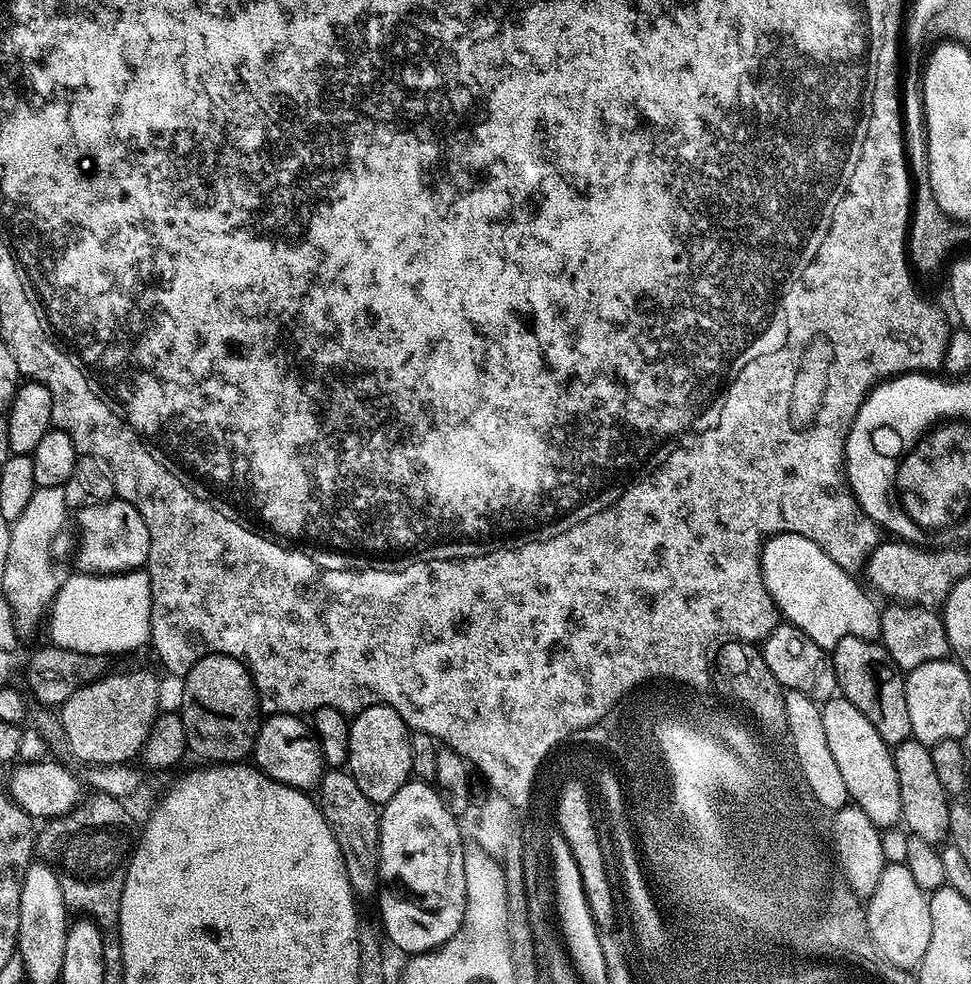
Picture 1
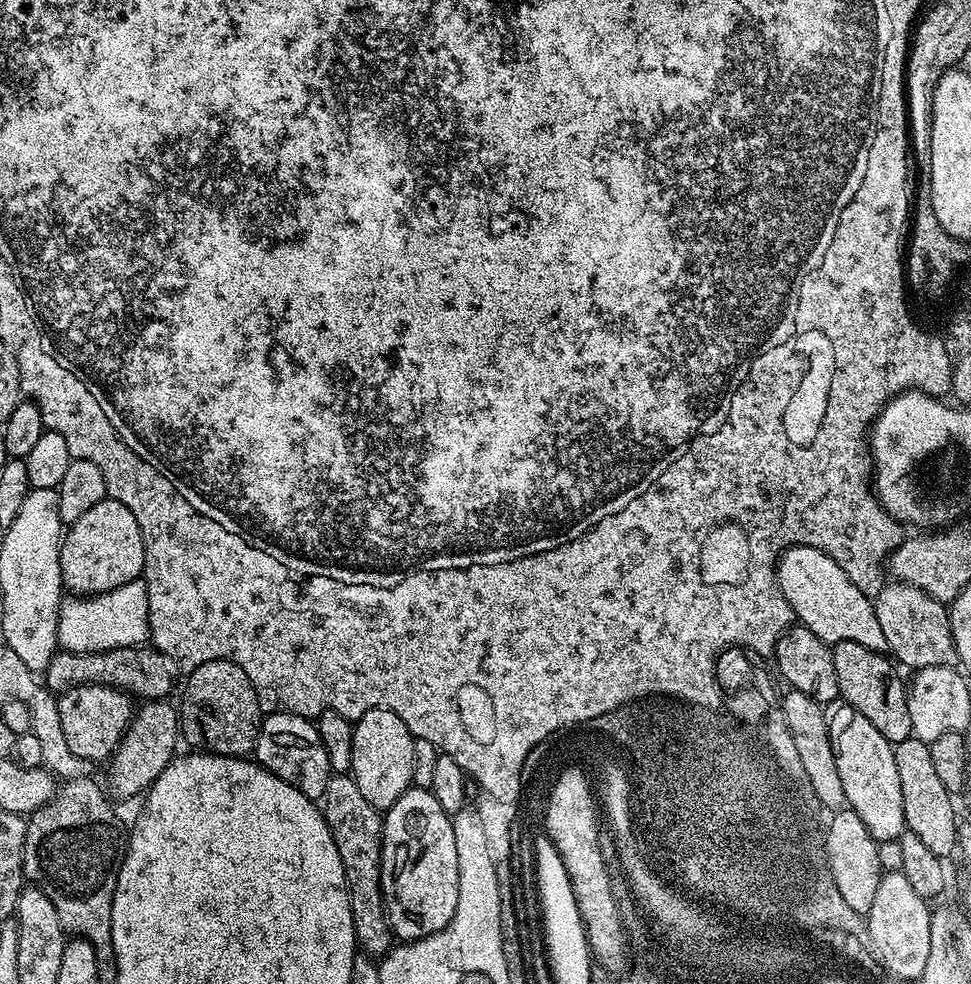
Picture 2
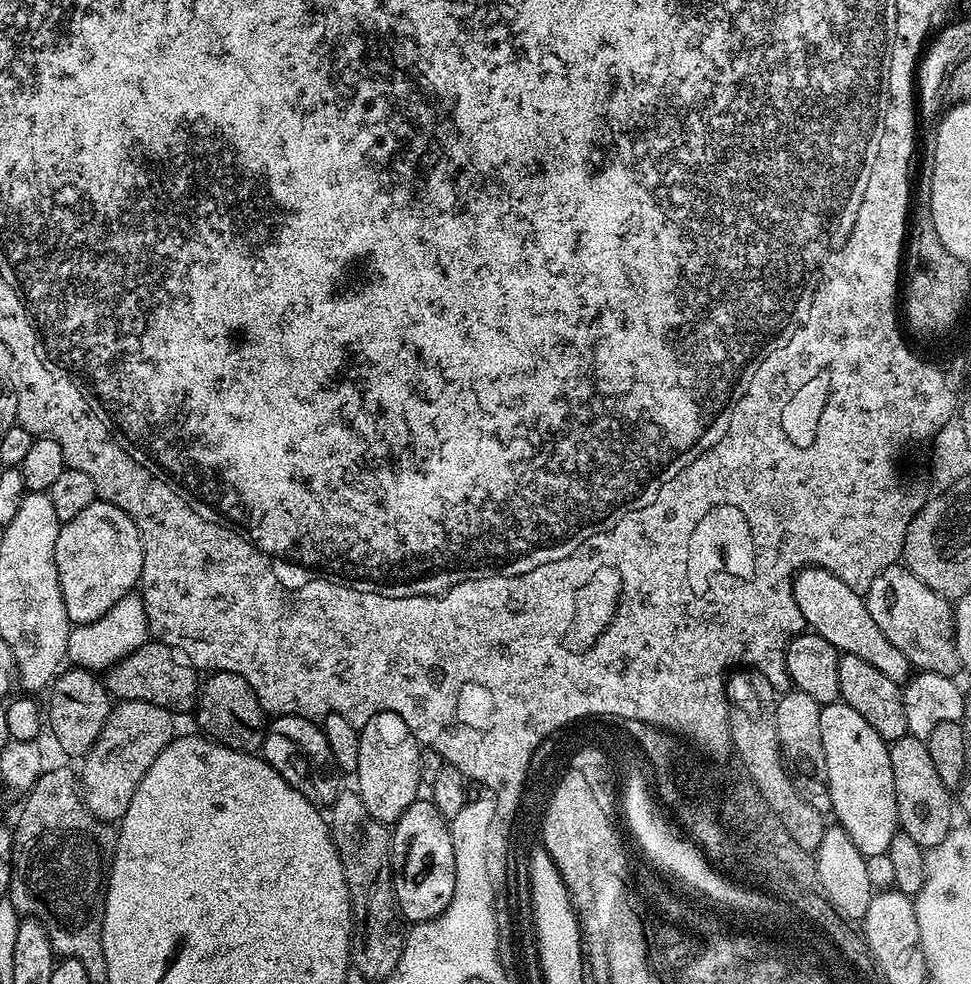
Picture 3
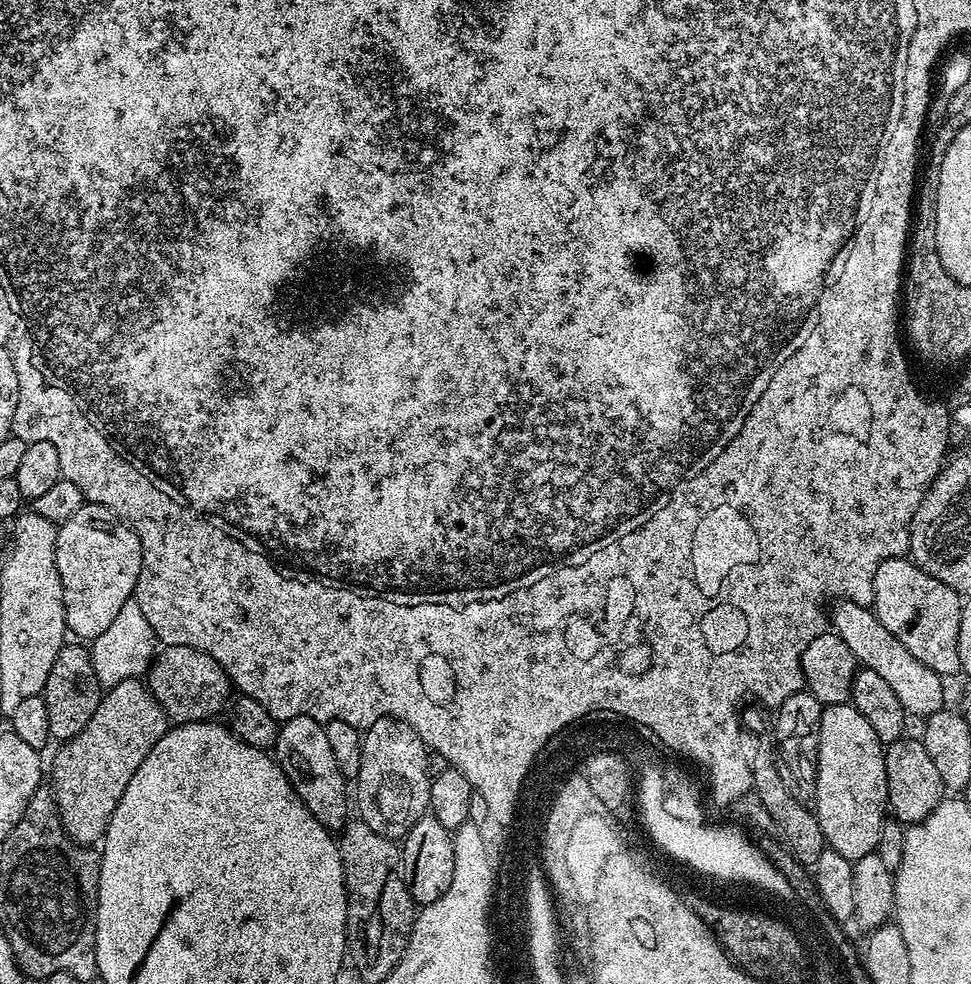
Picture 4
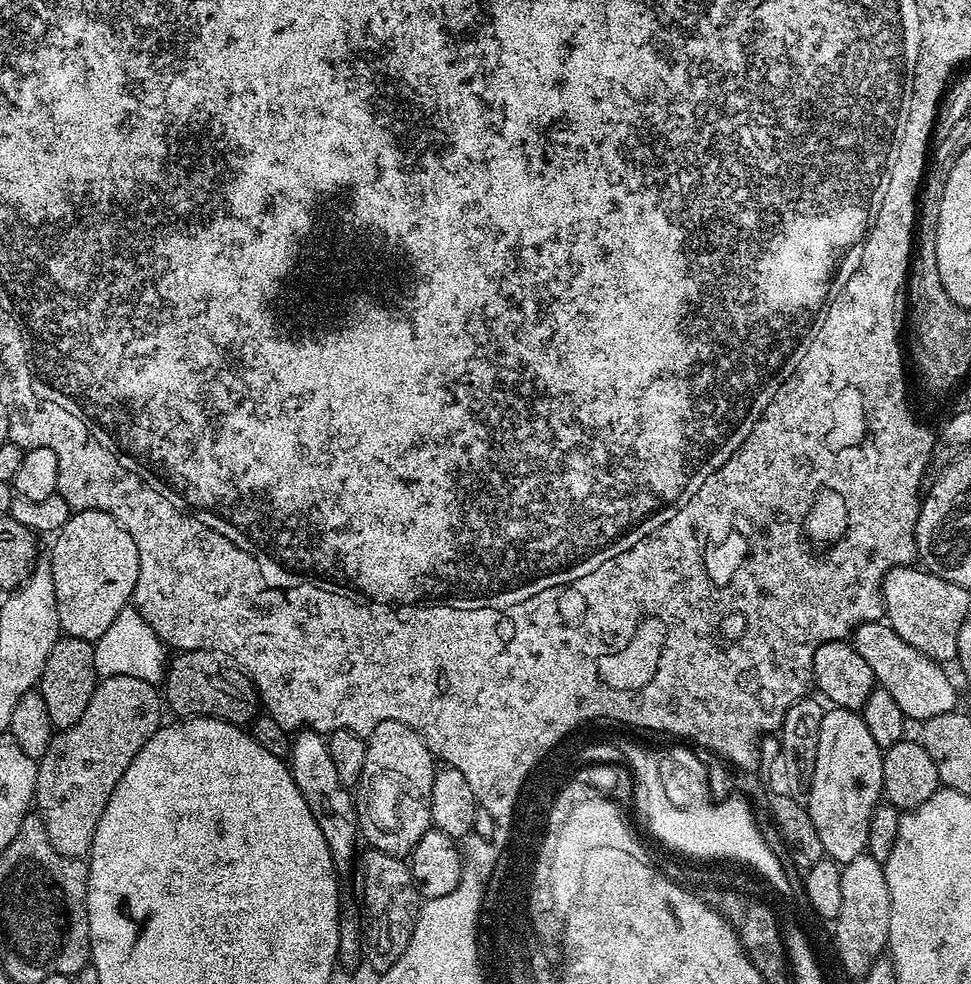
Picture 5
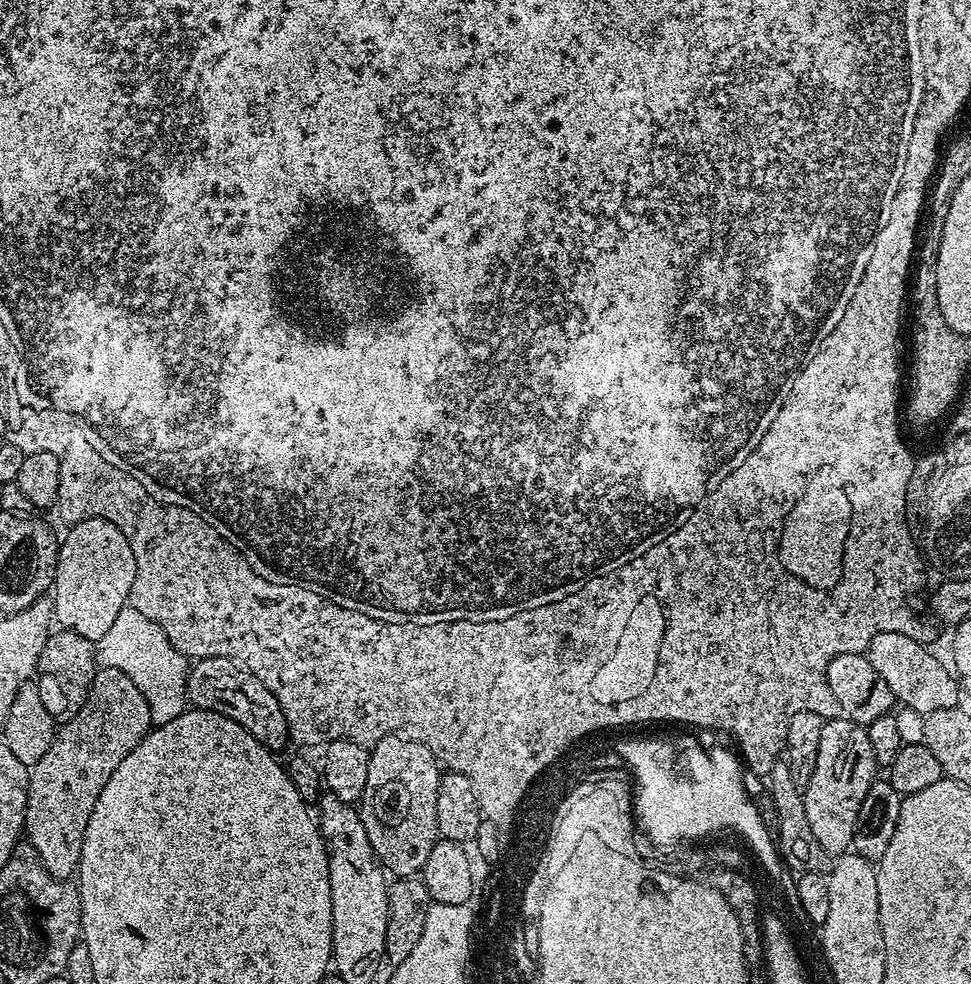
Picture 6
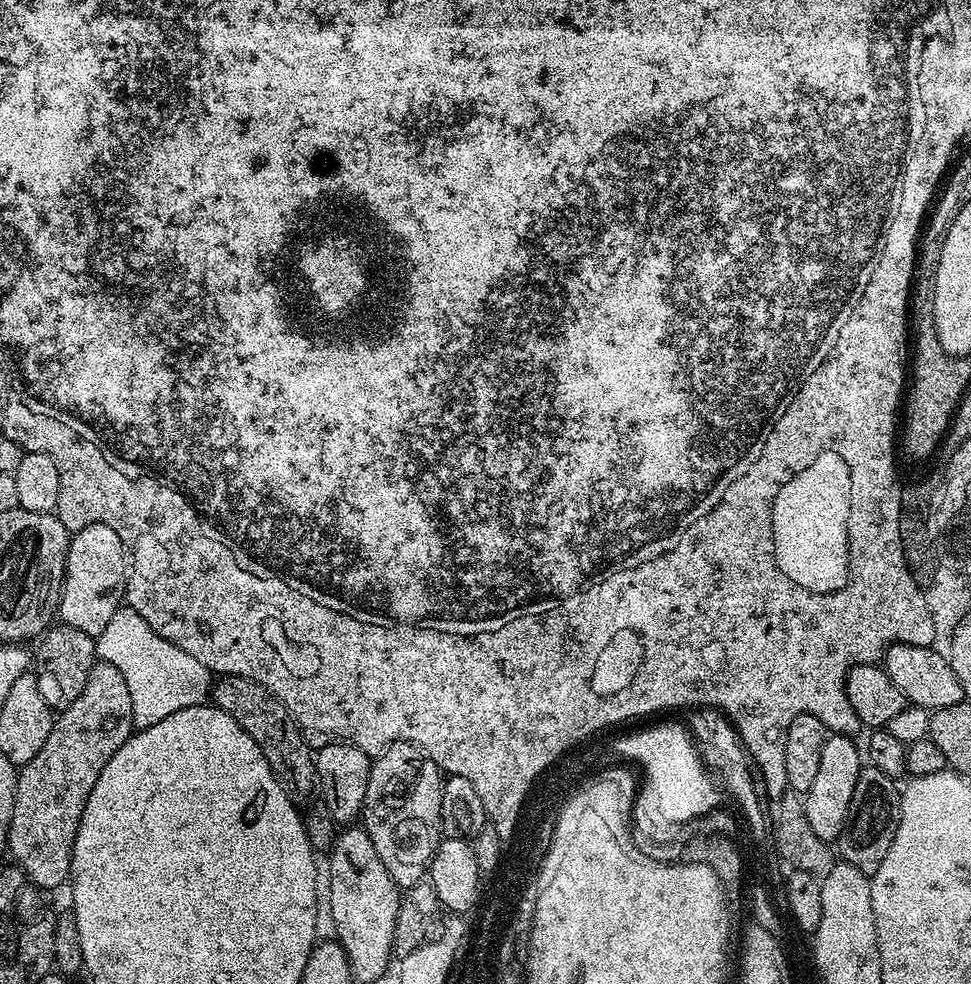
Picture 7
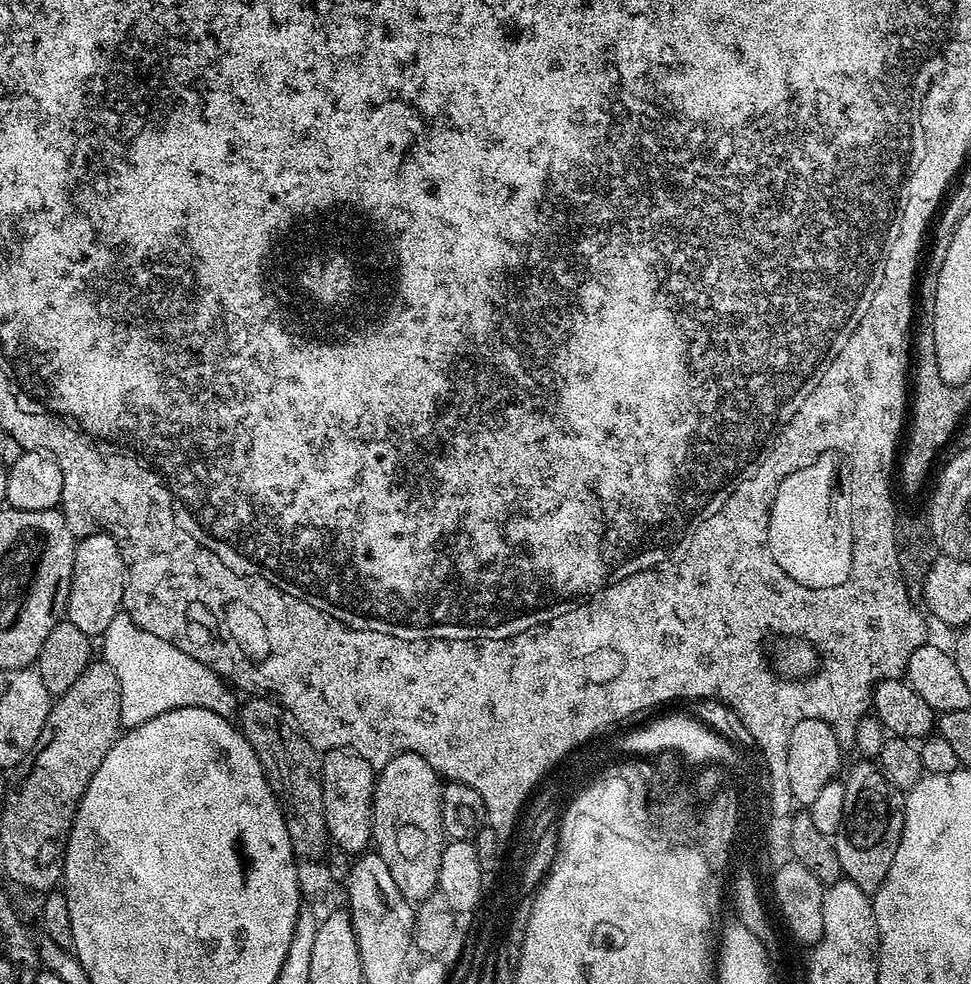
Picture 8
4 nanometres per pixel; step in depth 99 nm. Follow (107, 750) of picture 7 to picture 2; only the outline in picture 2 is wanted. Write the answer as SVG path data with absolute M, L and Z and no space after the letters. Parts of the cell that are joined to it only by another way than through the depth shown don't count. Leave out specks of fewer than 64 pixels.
M160 698L141 703L135 709L132 719L128 721L124 735L120 737L116 751L112 753L110 763L107 765L109 766L107 787L110 792L112 787L113 797L121 796L124 800L130 799L131 796L139 797L141 793L151 788L158 774L162 774L164 767L177 755L176 739L178 742L182 736L181 723L177 709L164 703L168 702Z

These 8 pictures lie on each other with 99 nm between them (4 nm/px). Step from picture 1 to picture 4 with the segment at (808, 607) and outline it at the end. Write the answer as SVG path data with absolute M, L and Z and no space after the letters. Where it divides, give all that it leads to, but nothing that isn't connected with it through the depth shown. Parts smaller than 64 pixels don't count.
M841 600L833 608L833 612L832 609L830 612L831 631L836 632L846 646L850 646L850 654L854 654L863 667L874 670L874 674L880 675L888 683L898 702L902 702L905 713L913 712L927 718L945 707L945 681L934 670L930 670L930 666L922 666L922 662L918 662L918 658L914 658L914 654L910 654L910 650L906 650L906 646L902 646L902 642L898 642L890 630L886 630L886 626L882 626L871 607Z

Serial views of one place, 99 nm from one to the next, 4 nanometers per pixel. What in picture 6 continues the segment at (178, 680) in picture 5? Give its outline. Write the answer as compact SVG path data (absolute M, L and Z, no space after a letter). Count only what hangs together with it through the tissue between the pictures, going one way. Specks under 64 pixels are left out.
M206 656L197 659L188 669L188 703L201 712L217 712L238 722L258 742L267 748L279 750L290 740L286 714L271 690L254 673L224 656Z

